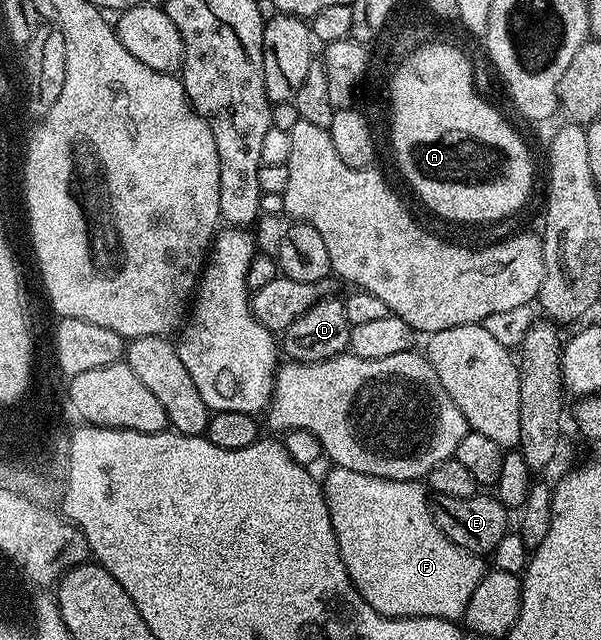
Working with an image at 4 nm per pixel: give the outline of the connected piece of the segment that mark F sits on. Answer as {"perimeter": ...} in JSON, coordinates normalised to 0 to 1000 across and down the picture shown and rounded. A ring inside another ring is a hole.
{"perimeter":[[[562,728],[549,733],[541,750],[537,744],[541,788],[547,792],[547,806],[554,811],[571,884],[594,927],[632,963],[765,970],[794,913],[807,900],[810,883],[800,877],[805,873],[795,864],[780,863],[770,853],[750,847],[750,841],[744,841],[744,834],[730,828],[720,808],[709,758],[692,750],[624,747],[617,741],[601,741],[597,734]]]}

